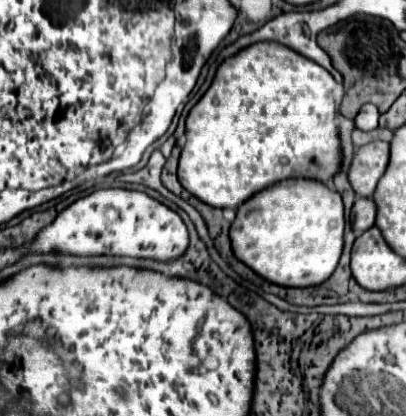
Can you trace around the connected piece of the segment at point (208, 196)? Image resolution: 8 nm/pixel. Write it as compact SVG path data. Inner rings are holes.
M260 41L260 43L240 49L234 57L228 57L226 61L222 61L210 89L202 95L202 99L188 113L186 145L184 145L184 149L180 153L180 161L178 161L178 181L182 183L182 187L186 187L186 191L190 191L200 201L204 201L212 207L222 207L222 209L224 207L236 209L240 203L250 199L254 193L262 191L264 187L268 187L276 181L288 179L288 177L306 177L306 179L316 179L316 181L326 183L340 169L340 139L338 139L338 129L336 129L336 105L334 105L334 95L332 95L334 85L336 85L336 81L324 67L320 67L318 63L306 59L304 55L298 55L294 49L280 45L276 41Z

